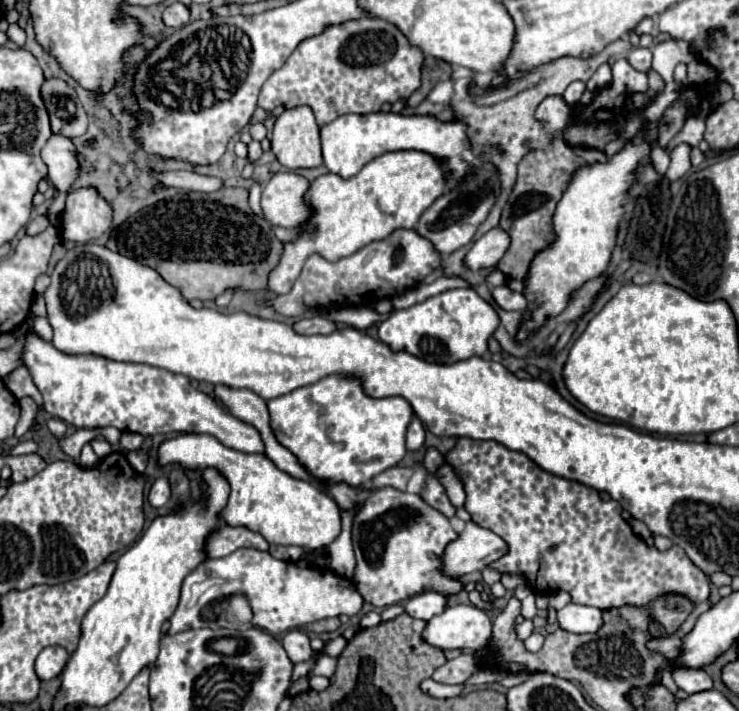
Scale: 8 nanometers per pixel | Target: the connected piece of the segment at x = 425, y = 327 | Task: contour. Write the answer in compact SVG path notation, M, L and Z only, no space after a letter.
M449 289L409 309L393 311L379 325L379 339L391 351L407 351L423 361L451 365L473 355L489 355L489 337L499 327L499 315L475 289Z

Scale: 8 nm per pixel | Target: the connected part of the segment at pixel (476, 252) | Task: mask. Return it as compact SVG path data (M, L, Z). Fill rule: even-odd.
M493 227L473 243L465 261L471 267L471 271L477 271L481 267L497 265L499 259L505 255L509 243L511 243L511 239L507 237L507 231L499 229L499 227Z

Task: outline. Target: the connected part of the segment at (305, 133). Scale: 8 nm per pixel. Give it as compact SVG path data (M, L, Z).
M307 105L285 109L275 119L271 143L277 161L287 169L323 165L319 127L313 111Z

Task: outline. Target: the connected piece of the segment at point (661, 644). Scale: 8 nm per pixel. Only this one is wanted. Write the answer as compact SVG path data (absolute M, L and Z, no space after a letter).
M655 637L647 641L647 649L661 653L667 661L675 659L675 653L679 653L679 645L683 643L681 637Z

